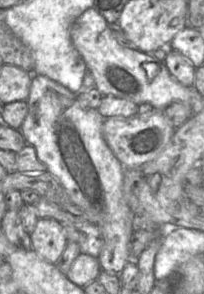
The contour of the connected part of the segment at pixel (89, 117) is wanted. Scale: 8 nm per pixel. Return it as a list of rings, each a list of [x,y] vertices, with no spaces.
[[[33,74],[27,99],[28,113],[20,128],[27,144],[36,149],[38,159],[64,187],[86,219],[96,225],[104,238],[97,257],[102,270],[118,275],[131,257],[134,212],[123,197],[124,166],[103,137],[105,118],[98,109],[83,108],[77,94],[50,78]]]

